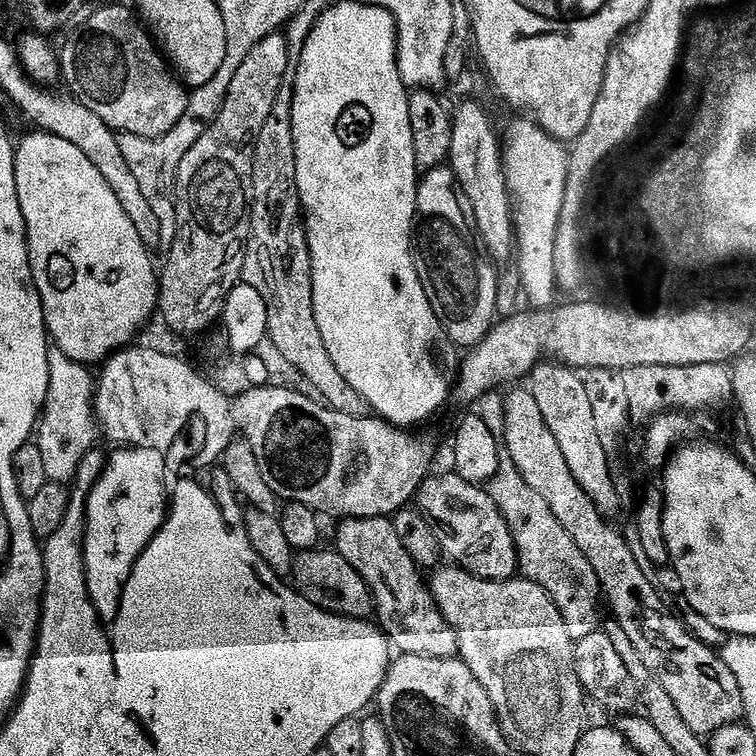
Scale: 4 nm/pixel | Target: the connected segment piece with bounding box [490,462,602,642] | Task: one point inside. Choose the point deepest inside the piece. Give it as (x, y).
(545, 550)

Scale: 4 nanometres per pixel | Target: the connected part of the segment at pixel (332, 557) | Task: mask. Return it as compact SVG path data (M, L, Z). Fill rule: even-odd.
M335 550L301 551L293 559L290 573L291 583L301 596L305 596L314 606L335 616L345 616L351 620L368 620L373 615L372 592L363 578ZM293 580L293 581L292 581Z

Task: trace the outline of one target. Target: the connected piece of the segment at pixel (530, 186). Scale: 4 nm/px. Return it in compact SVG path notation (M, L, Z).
M531 119L516 120L502 140L502 161L508 195L514 209L514 257L524 296L536 310L553 307L558 287L554 270L555 230L568 181L569 153L561 141L546 134Z

